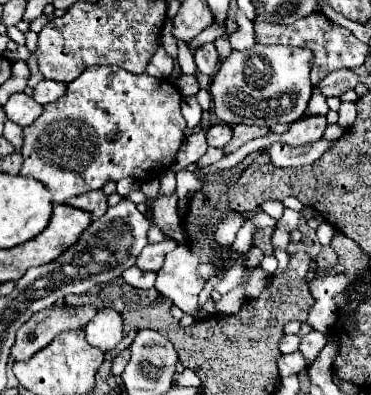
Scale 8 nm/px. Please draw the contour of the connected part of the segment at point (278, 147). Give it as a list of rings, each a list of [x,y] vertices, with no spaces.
[[[319,140],[307,146],[287,146],[283,142],[275,142],[269,148],[265,148],[265,154],[269,154],[271,164],[277,168],[287,168],[287,166],[305,166],[305,164],[313,164],[317,158],[321,158],[321,154],[329,148],[331,144],[327,140]]]

